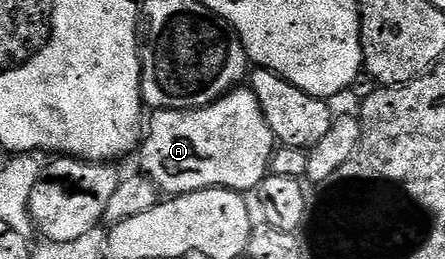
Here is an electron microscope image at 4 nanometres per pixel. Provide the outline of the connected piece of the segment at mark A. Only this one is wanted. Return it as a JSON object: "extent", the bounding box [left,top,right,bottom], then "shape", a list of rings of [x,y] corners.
{"extent":[139,88,275,196],"shape":[[[234,88],[218,102],[198,110],[153,110],[148,115],[147,133],[139,147],[140,169],[146,178],[169,196],[218,188],[253,192],[271,173],[274,149],[275,139],[255,92],[252,88]]]}

